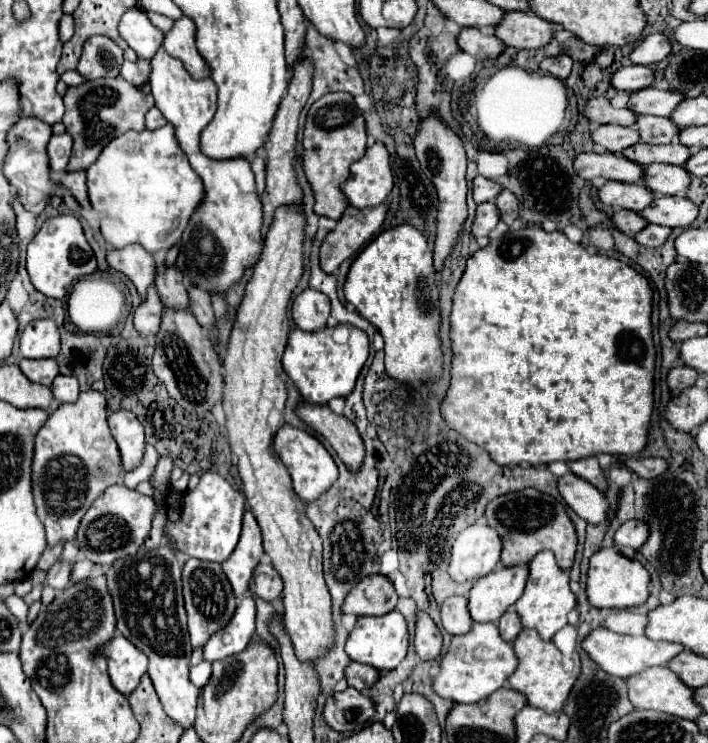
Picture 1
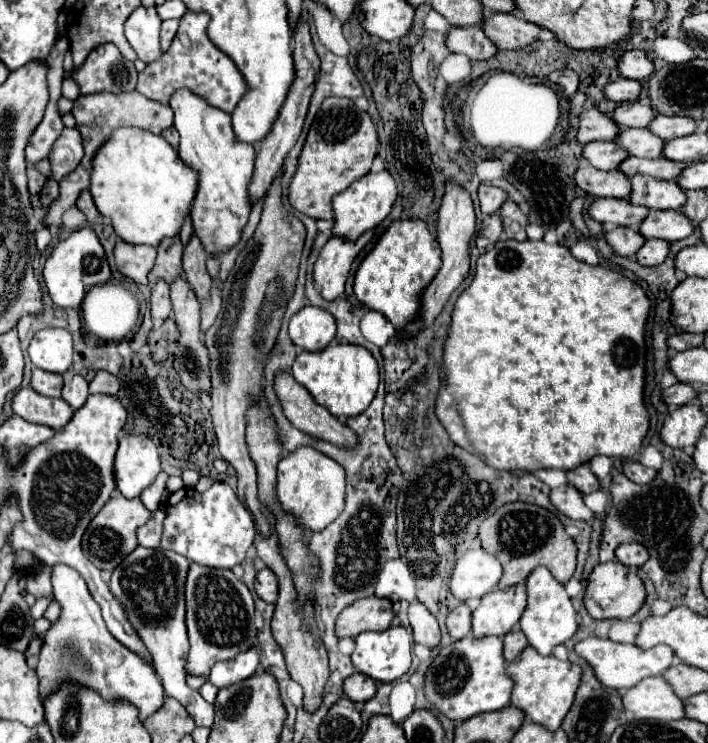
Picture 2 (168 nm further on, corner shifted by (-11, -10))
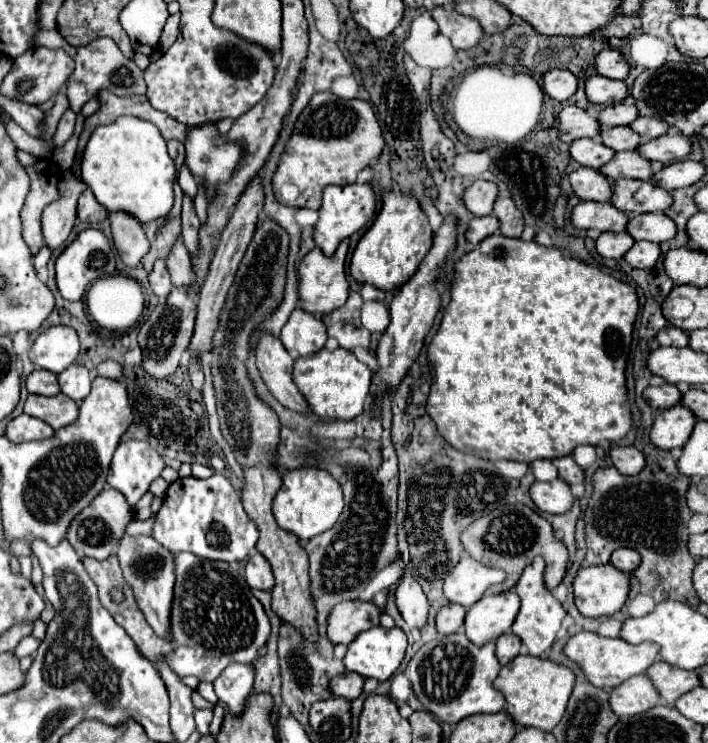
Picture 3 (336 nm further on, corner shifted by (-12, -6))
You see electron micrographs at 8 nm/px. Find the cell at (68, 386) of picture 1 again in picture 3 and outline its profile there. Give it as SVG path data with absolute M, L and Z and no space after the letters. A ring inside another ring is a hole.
M72 364L72 366L68 366L68 370L58 374L58 382L60 382L60 390L66 396L80 402L90 394L92 376L90 376L88 368L84 368L80 364Z

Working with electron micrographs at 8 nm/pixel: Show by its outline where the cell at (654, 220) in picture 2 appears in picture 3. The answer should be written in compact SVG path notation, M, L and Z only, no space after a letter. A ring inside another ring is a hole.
M652 212L644 216L634 216L628 220L626 232L634 240L652 240L656 244L662 244L676 234L676 224L662 212Z

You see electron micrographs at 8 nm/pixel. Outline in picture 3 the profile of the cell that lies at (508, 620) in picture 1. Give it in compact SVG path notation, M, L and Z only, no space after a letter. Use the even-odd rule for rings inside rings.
M512 632L502 634L502 636L496 640L496 658L498 658L498 662L500 662L502 666L508 664L512 658L518 656L520 646L522 646L522 642L520 642L518 636L514 636Z

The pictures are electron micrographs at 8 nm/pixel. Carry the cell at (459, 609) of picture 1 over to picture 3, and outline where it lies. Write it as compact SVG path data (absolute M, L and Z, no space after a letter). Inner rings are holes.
M446 604L436 614L436 630L438 634L454 634L464 626L466 608L456 604Z

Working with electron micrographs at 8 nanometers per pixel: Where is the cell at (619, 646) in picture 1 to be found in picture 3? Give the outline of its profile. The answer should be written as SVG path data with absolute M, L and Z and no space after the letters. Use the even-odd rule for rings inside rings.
M578 632L566 642L564 654L582 668L582 672L586 674L586 678L592 686L612 690L618 684L622 684L624 680L646 672L648 666L658 660L658 652L660 652L658 648L660 646L654 642L628 644L622 638L604 638L594 632Z

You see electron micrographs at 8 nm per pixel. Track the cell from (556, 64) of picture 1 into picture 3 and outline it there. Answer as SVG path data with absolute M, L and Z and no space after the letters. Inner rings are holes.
M548 70L542 78L542 88L552 100L564 102L576 92L576 76L568 70Z

